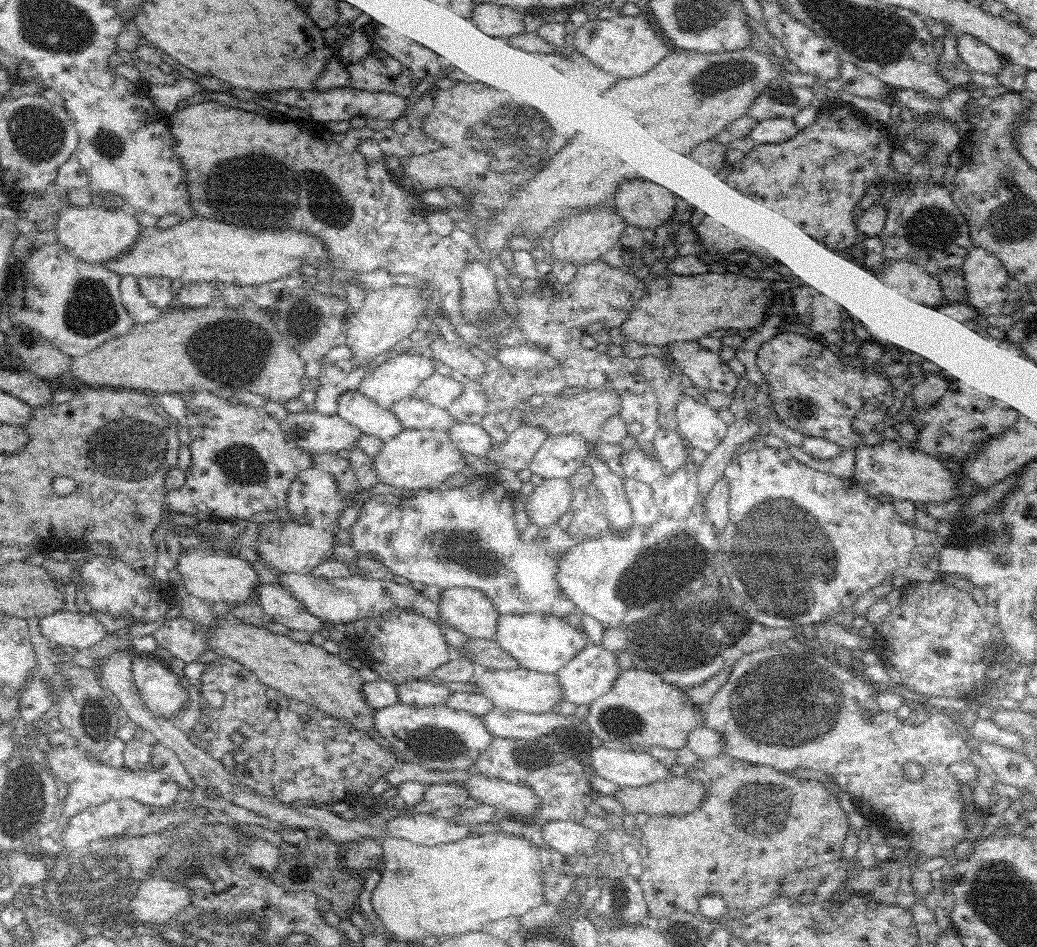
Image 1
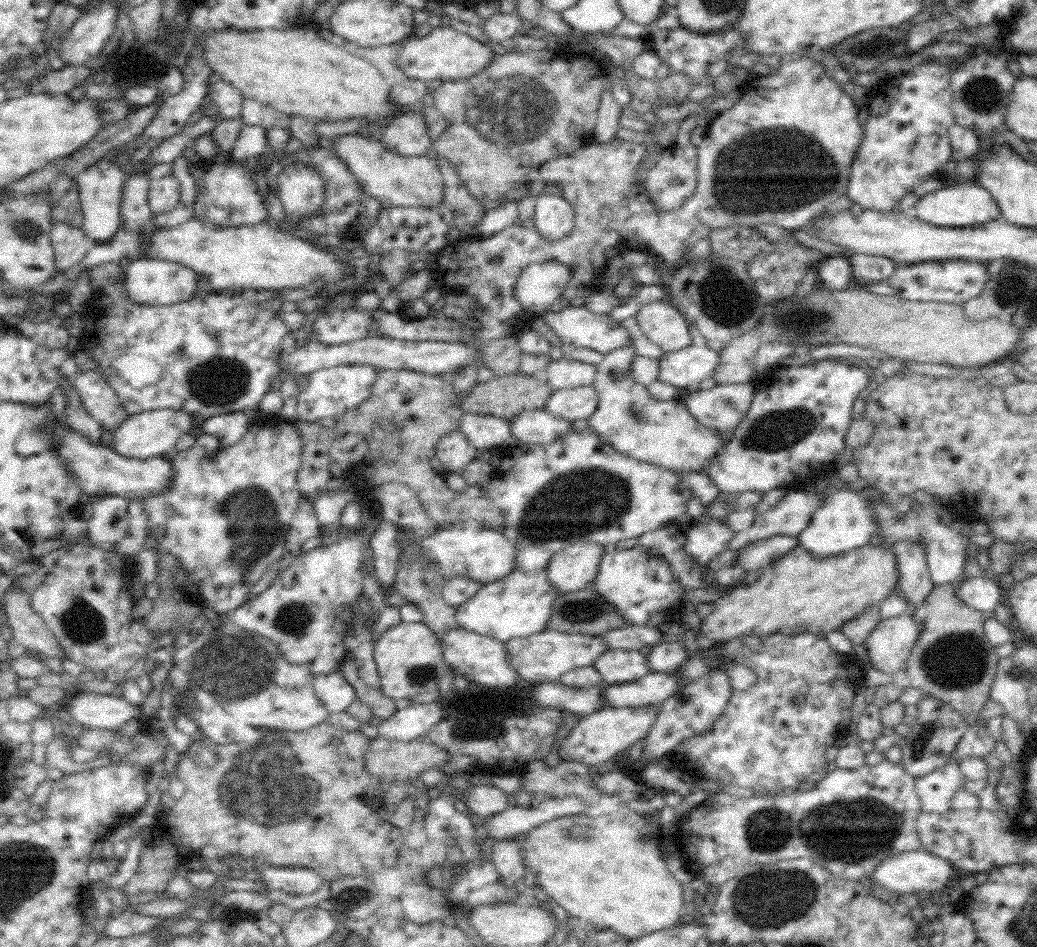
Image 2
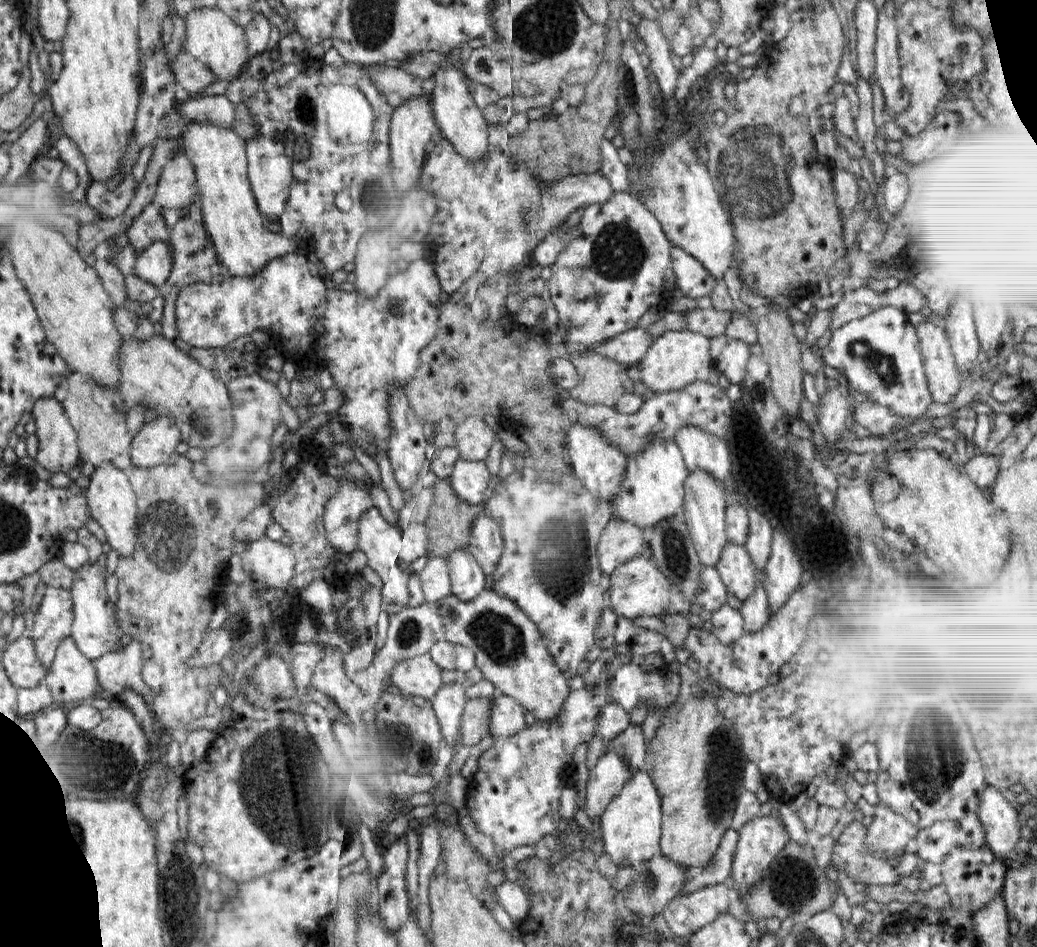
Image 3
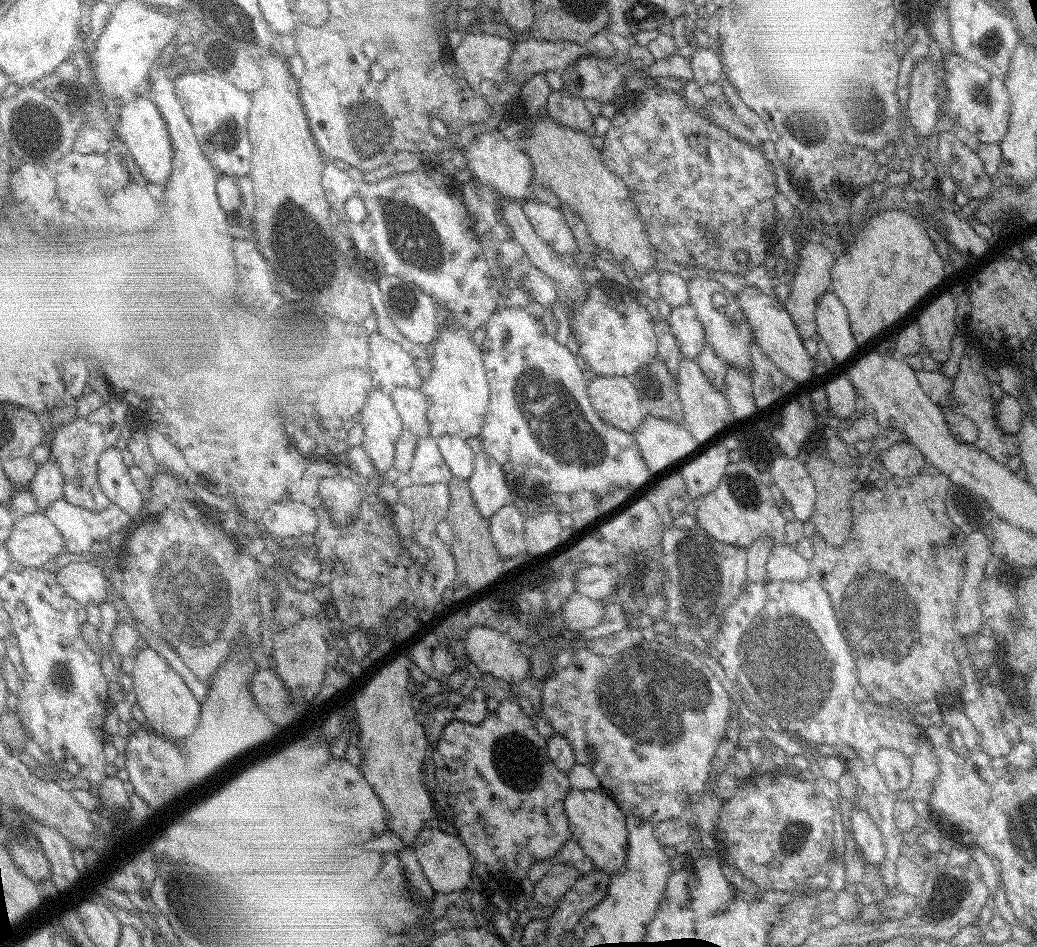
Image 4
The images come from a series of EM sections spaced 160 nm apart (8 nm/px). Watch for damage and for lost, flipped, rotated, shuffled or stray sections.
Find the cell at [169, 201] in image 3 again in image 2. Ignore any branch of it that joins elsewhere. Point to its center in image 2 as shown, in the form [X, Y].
[164, 194]

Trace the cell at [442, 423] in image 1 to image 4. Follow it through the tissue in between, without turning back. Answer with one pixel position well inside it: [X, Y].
[408, 400]

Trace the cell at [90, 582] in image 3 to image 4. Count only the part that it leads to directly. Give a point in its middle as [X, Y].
[77, 527]

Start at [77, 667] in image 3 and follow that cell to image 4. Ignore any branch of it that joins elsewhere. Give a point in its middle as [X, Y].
[48, 484]

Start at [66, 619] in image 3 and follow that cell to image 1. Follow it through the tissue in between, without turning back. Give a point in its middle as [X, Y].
[493, 19]

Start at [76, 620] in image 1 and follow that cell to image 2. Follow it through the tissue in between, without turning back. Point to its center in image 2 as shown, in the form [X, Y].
[981, 593]

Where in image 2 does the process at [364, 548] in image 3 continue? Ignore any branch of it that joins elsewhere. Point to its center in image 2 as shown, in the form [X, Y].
[575, 325]

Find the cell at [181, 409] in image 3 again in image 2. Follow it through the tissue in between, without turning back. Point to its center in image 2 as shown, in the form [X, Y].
[394, 179]

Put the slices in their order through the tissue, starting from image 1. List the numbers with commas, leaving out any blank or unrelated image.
1, 4, 2, 3

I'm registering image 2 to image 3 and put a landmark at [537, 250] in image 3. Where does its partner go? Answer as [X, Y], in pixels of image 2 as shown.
[281, 536]

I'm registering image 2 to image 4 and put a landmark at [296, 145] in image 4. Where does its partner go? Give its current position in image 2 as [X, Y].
[894, 349]

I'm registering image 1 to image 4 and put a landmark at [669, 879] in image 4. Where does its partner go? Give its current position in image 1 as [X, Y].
[952, 517]

